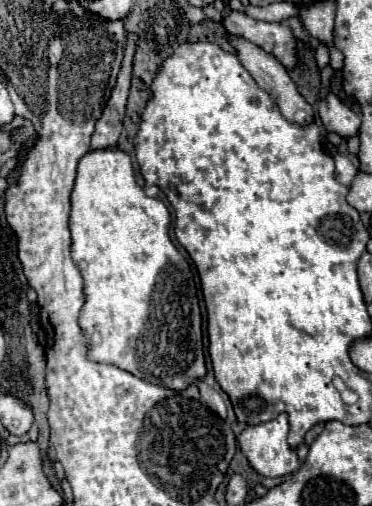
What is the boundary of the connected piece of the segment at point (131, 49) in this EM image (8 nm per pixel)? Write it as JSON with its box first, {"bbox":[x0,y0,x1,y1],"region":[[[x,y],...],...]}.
{"bbox":[92,34,138,148],"region":[[[128,34],[118,82],[112,90],[112,96],[110,96],[106,108],[104,108],[102,118],[96,122],[96,132],[92,136],[92,148],[114,148],[116,142],[118,142],[118,136],[120,136],[120,130],[122,130],[124,106],[126,106],[130,80],[132,80],[132,60],[134,60],[136,44],[138,44],[138,36]]]}

